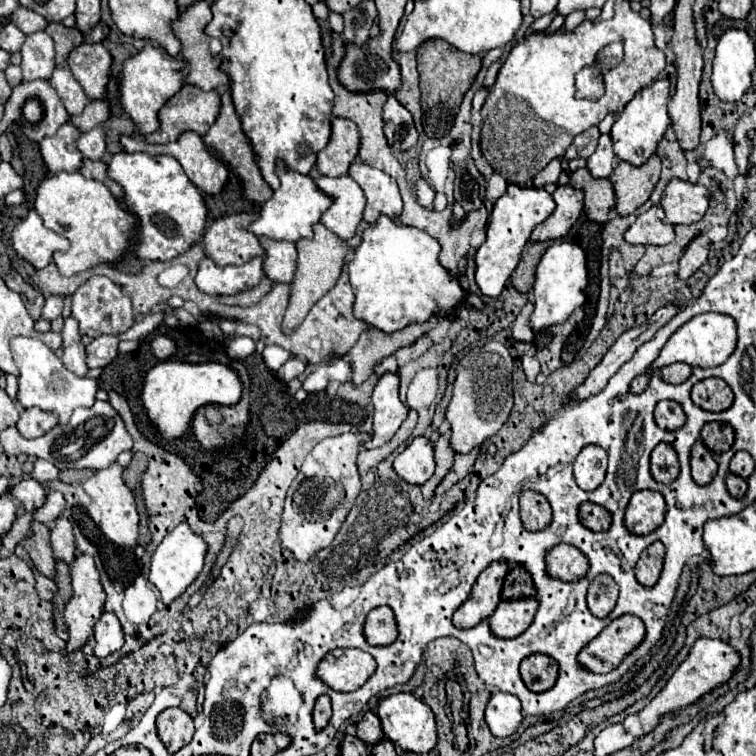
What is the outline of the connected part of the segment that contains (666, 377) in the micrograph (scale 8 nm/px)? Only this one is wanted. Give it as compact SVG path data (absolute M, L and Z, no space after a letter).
M676 362L676 364L662 366L662 368L660 368L660 376L662 376L662 380L668 382L668 384L680 384L680 382L684 382L690 374L692 374L692 368L690 368L690 366L684 366L682 362Z

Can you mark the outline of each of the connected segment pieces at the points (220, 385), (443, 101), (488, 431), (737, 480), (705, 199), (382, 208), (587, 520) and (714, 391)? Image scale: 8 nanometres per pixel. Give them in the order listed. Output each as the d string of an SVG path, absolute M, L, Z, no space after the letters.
M166 360L148 372L144 380L142 400L150 420L160 430L160 434L164 438L178 438L188 430L190 418L200 406L204 404L232 406L240 400L240 394L242 394L242 382L230 366L224 366L220 362L188 364L188 362Z
M426 40L424 44L420 44L416 60L418 60L418 72L420 72L420 90L422 90L420 104L422 104L424 132L428 136L442 138L450 132L454 124L454 116L460 108L462 96L472 86L482 66L482 58L476 54L464 54L444 40Z
M486 342L462 356L456 366L452 400L446 410L452 428L450 446L460 454L468 454L476 446L482 446L484 440L492 438L504 426L512 410L512 356L504 344Z
M728 474L726 476L726 486L728 486L728 492L734 496L734 498L742 498L746 494L746 480L736 476L736 474Z
M672 180L664 194L660 206L666 212L668 224L694 224L702 220L710 204L710 192L702 184L690 184L684 180Z
M352 162L348 174L358 182L366 196L364 220L374 224L378 216L386 214L388 218L398 218L402 210L402 198L394 178L362 162Z
M584 502L578 508L578 516L580 516L580 522L594 532L606 530L610 526L610 514L602 506L596 506L592 502Z
M706 378L694 384L690 398L696 406L710 412L722 412L728 410L734 402L734 394L730 386L720 378Z

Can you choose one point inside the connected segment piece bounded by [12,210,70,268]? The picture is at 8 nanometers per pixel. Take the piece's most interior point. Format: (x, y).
(31, 239)

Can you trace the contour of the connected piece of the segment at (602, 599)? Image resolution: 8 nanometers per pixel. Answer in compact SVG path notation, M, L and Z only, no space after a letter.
M598 574L588 586L588 610L598 616L606 618L618 600L618 584L610 574Z

